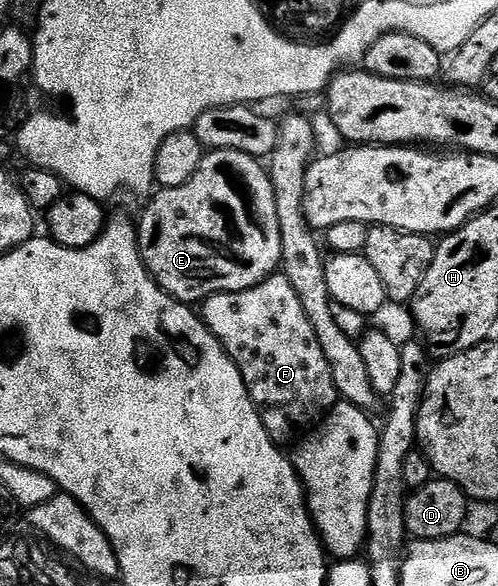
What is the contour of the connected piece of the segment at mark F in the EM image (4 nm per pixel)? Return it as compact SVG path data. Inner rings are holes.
M274 274L254 288L209 296L203 301L204 308L203 319L210 334L235 362L274 444L292 445L338 404L335 378L331 378L323 346L319 346L311 322L307 322L299 294L285 276Z

